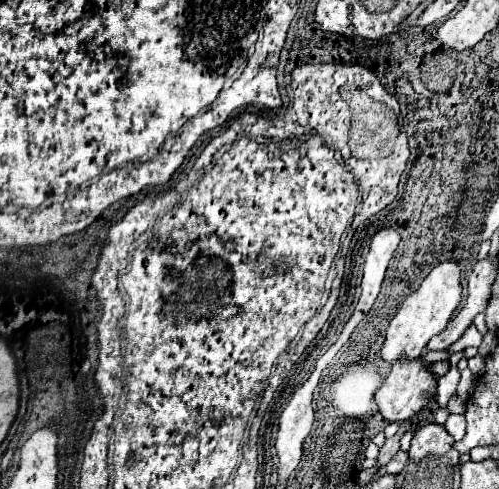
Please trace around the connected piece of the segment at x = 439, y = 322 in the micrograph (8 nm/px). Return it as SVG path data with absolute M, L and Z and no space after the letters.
M443 261L431 269L431 273L423 279L419 289L415 289L397 309L397 315L391 319L385 333L381 359L395 361L401 355L407 355L409 359L423 355L423 349L429 343L429 339L437 335L441 329L445 329L459 303L461 303L461 267L457 261Z

